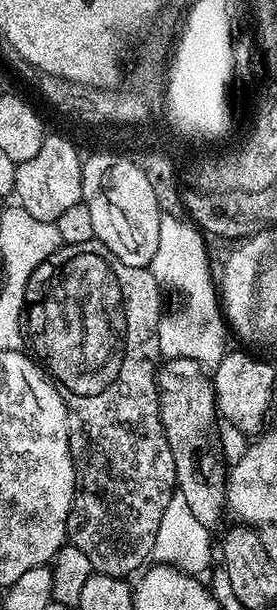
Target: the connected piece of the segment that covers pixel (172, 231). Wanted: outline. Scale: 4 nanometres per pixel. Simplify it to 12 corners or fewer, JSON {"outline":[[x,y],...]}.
{"outline":[[163,215],[149,268],[182,311],[158,321],[167,360],[216,365],[228,324],[203,232]]}

